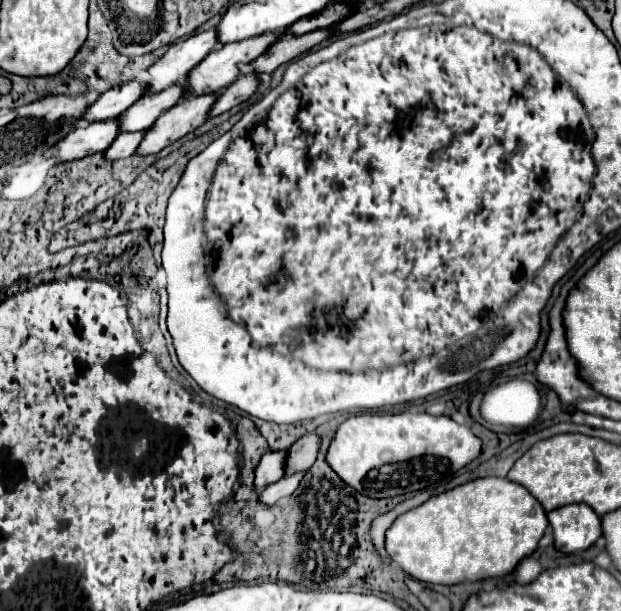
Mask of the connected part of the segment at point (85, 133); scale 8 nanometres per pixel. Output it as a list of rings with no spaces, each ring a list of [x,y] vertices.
[[[116,120],[94,122],[88,128],[78,128],[54,144],[54,158],[58,164],[84,158],[94,152],[104,152],[118,136]]]

